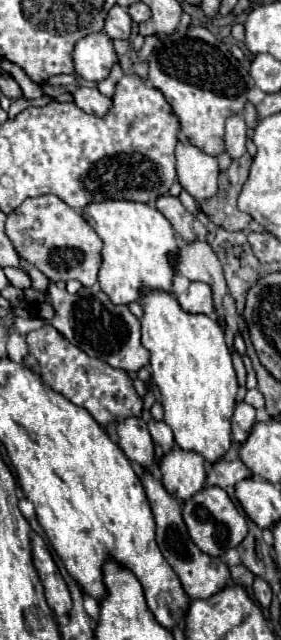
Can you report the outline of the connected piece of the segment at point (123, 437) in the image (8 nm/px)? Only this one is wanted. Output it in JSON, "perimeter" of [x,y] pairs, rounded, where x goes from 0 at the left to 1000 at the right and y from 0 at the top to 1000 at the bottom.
{"perimeter":[[[452,653],[452,659],[423,659],[416,681],[423,700],[466,722],[509,728],[516,734],[544,725],[544,688],[502,653]]]}

